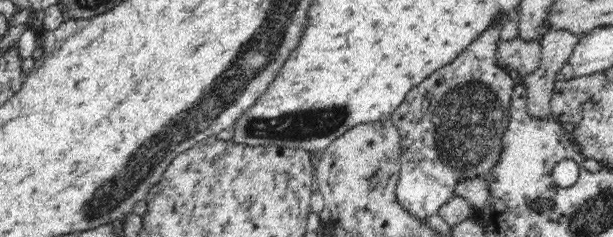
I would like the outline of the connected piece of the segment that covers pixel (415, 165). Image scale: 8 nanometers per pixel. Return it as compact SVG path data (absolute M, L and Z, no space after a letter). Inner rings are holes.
M495 25L495 27L487 29L487 31L485 31L485 33L483 33L483 35L481 35L475 43L471 43L471 47L467 47L467 51L463 51L463 53L459 55L459 59L455 59L451 65L447 65L447 67L443 67L443 69L435 71L435 75L427 77L423 85L419 85L419 87L415 87L415 89L411 89L411 91L409 91L409 95L407 95L407 99L405 99L405 101L403 101L403 103L401 103L401 105L399 105L399 107L395 110L395 113L392 113L390 116L392 118L392 122L396 125L396 128L401 134L400 148L402 149L402 152L400 157L400 172L396 185L396 196L398 202L415 217L425 219L430 215L435 215L435 213L437 214L441 205L449 203L449 201L456 196L456 187L459 183L466 179L482 177L483 174L488 173L488 171L491 171L491 169L496 166L496 163L499 159L501 159L501 155L503 155L502 135L508 128L510 114L509 108L513 88L517 84L515 84L515 81L509 76L510 71L505 69L505 66L496 58L496 51L498 48L497 41L500 40L499 31L501 31L501 27L499 27L499 25Z

